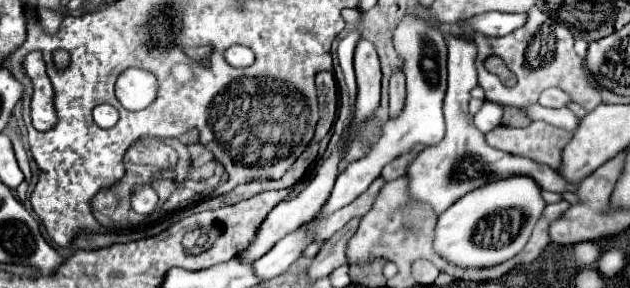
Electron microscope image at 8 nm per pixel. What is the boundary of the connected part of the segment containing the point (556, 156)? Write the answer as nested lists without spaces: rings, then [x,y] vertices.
[[[532,122],[526,128],[498,126],[486,134],[490,146],[548,164],[554,170],[560,166],[560,152],[570,138],[570,132],[558,130],[546,122]]]

